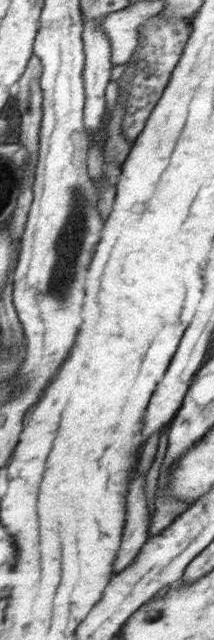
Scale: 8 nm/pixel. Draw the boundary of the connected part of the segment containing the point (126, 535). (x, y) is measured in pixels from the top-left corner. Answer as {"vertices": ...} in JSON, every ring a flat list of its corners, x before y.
{"vertices":[[136,476,130,481,125,531,121,536,121,547,116,553,112,573,120,572,130,563,148,538,147,508,143,494,144,477]]}

